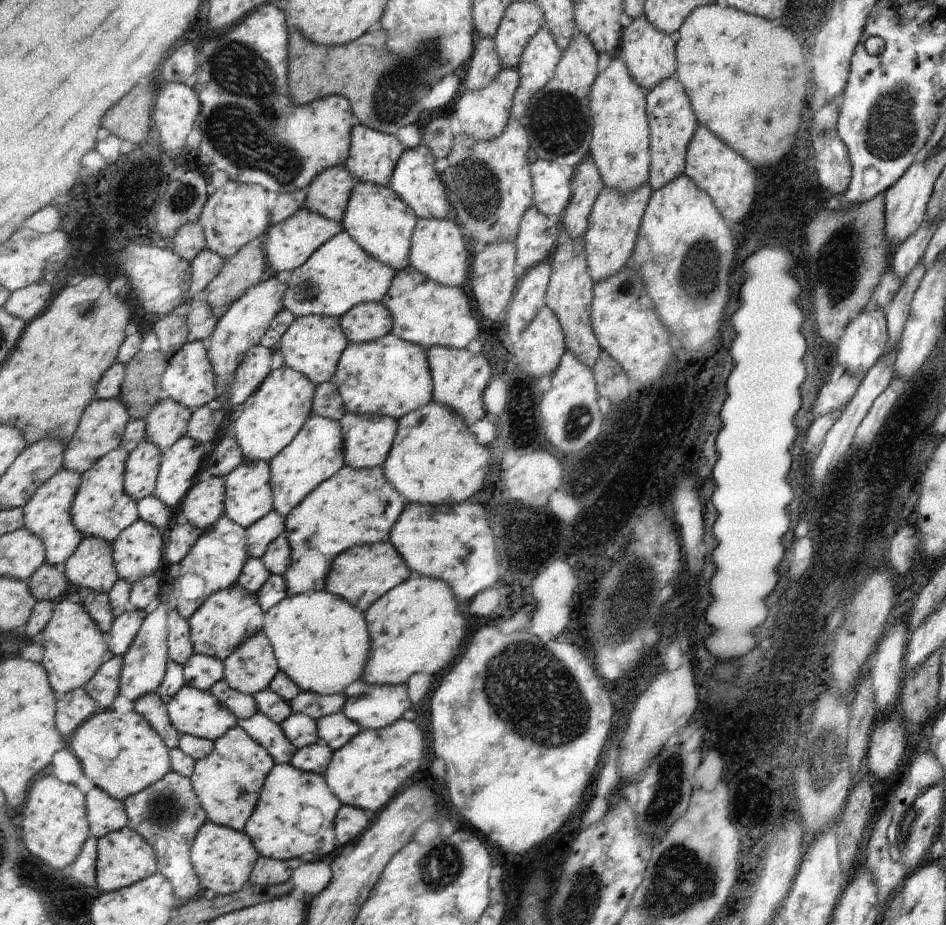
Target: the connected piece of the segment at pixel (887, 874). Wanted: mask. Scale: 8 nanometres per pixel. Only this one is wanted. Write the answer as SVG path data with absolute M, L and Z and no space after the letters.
M889 808L879 814L869 832L867 849L865 851L865 868L875 884L877 904L884 902L893 894L895 888L900 888L905 868L899 862L893 862L889 856L889 842L886 829L889 827L891 812Z

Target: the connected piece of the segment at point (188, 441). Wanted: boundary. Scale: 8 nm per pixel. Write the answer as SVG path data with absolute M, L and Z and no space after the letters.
M184 437L163 452L154 497L167 507L179 506L194 488L199 473L205 469L203 454L207 454L207 448L191 437Z

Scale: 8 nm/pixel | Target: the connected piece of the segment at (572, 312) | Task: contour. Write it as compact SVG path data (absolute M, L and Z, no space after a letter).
M562 238L559 248L555 248L552 257L551 269L553 276L548 289L546 305L555 310L561 322L565 337L566 350L571 350L589 368L597 364L601 357L602 347L599 338L595 335L592 321L592 308L594 305L595 278L591 276L589 260L587 260L587 240L581 238Z

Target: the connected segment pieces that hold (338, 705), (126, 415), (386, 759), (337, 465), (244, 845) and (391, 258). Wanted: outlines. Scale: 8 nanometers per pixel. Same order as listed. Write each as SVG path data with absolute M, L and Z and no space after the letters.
M301 692L297 698L290 702L294 713L302 713L311 716L315 721L325 718L325 716L339 713L343 710L347 695L331 694L321 695L315 692Z
M95 399L83 413L78 431L67 444L64 468L80 474L95 466L98 460L119 447L132 453L146 439L147 424L141 419L132 419L128 408L120 399Z
M401 719L380 730L363 729L363 732L353 738L350 744L335 751L325 777L331 791L344 805L335 820L336 838L341 848L356 843L371 828L373 816L379 814L403 790L405 780L417 772L423 756L425 756L425 736L415 722L406 719Z
M312 415L289 447L269 462L274 488L274 511L287 518L325 480L346 466L346 440L340 421Z
M210 821L203 824L191 850L191 864L202 884L202 890L212 890L217 896L236 894L246 888L260 858L254 842L245 833L230 827L215 825Z
M358 182L355 186L347 214L342 225L354 237L354 240L377 258L379 262L391 266L396 273L411 266L411 248L413 232L419 224L419 218L405 200L402 200L391 188L383 188L377 184Z

